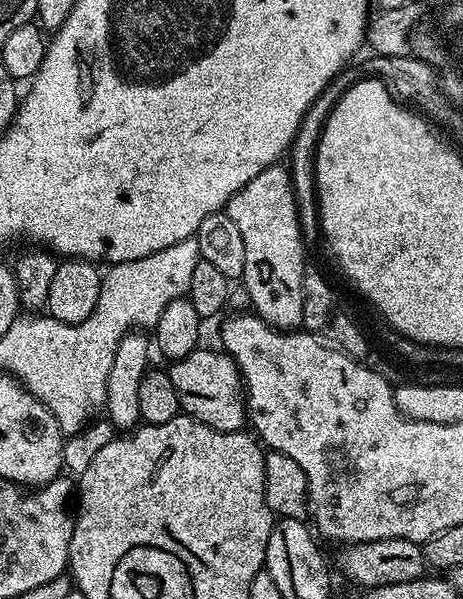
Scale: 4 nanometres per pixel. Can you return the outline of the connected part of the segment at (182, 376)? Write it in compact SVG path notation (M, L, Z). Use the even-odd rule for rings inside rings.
M199 346L191 354L184 356L183 359L172 361L168 365L167 371L171 383L174 384L175 390L179 394L181 412L220 432L242 431L247 424L247 409L245 406L245 386L241 372L237 368L236 362L224 351L216 350L217 352L212 352L211 349L205 347Z

